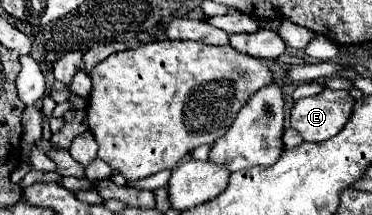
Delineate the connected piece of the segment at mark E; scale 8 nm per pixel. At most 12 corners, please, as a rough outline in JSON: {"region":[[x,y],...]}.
{"region":[[349,91],[299,99],[291,127],[305,141],[335,137],[353,113]]}

